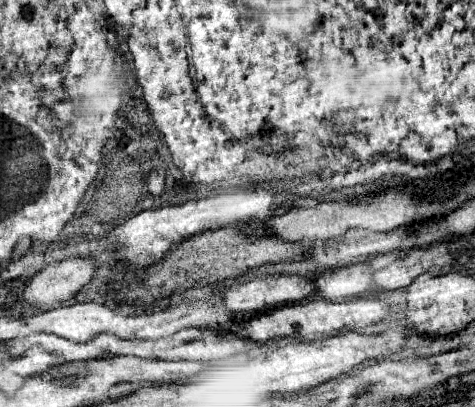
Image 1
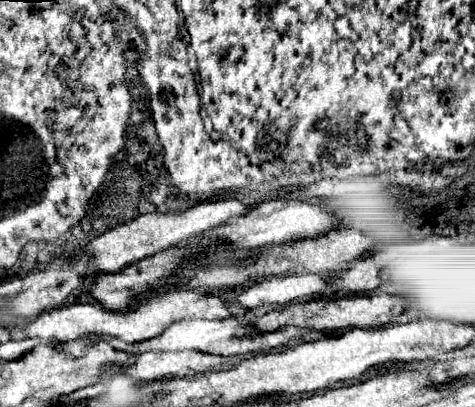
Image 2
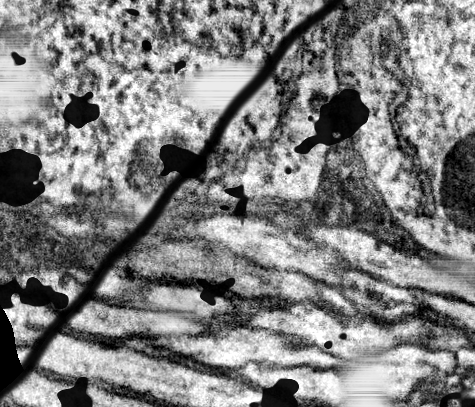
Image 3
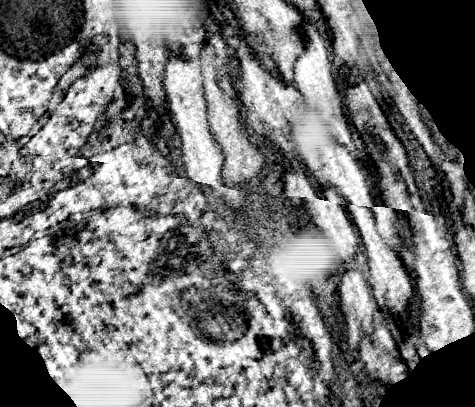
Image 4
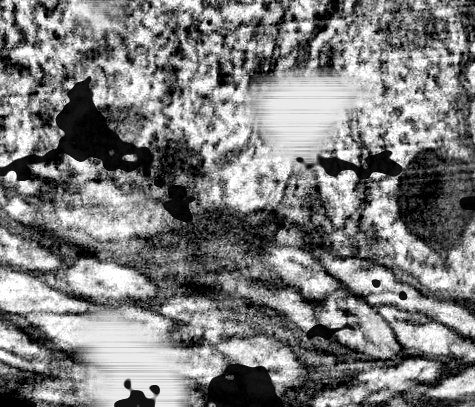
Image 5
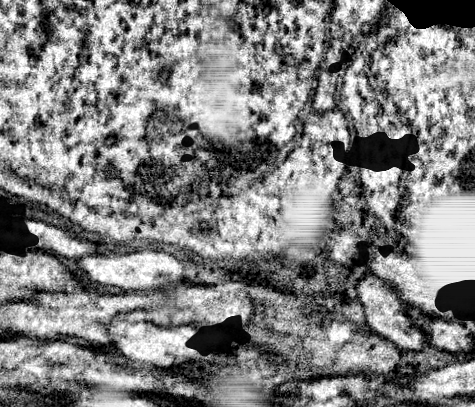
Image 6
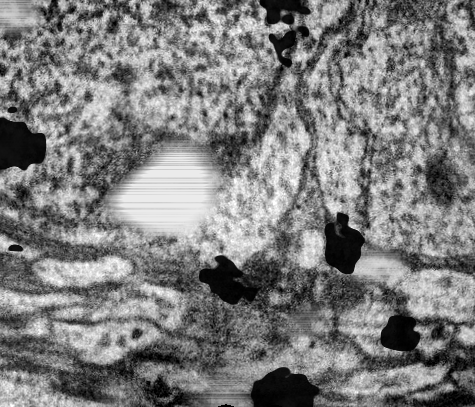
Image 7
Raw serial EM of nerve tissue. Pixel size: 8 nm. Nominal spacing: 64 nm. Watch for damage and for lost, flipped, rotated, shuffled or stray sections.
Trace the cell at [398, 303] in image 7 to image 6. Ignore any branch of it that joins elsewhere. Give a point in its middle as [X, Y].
[387, 314]

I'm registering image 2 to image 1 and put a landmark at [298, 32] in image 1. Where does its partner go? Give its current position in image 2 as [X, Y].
[305, 30]

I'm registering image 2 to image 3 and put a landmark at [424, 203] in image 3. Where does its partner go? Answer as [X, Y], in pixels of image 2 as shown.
[69, 187]

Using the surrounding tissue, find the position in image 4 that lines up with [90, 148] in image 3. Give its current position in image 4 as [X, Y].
[240, 383]

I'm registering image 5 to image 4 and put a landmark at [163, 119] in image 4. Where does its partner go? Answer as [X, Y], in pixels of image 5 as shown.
[279, 229]

